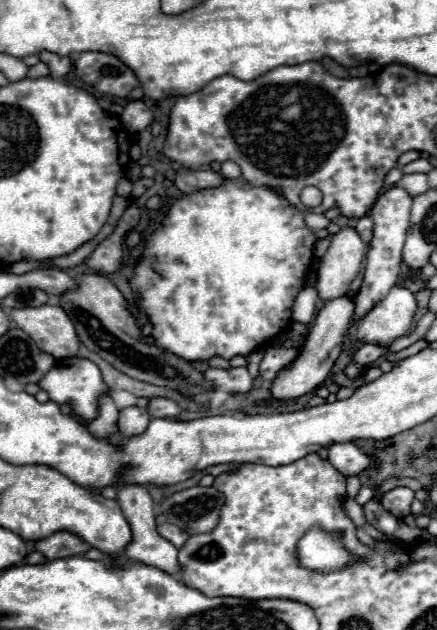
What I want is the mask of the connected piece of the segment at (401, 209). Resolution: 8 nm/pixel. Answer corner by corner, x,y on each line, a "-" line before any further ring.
388,188
370,210
370,216
374,220
374,232
366,254
366,266
360,290
354,296
354,318
352,324
362,320
378,302
384,300
388,290
398,282
400,274
400,262
402,262
402,246
410,228
410,208
412,208
412,196
402,188

